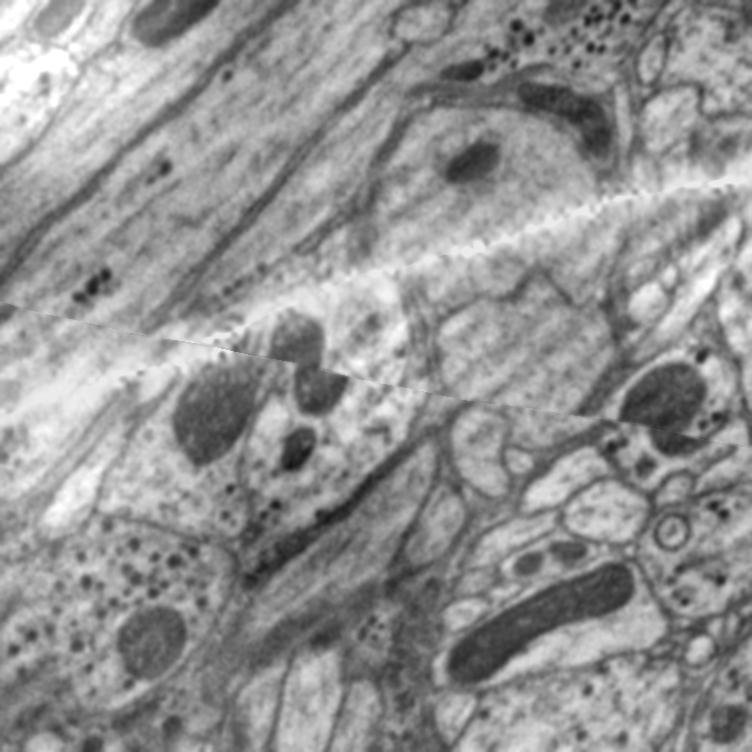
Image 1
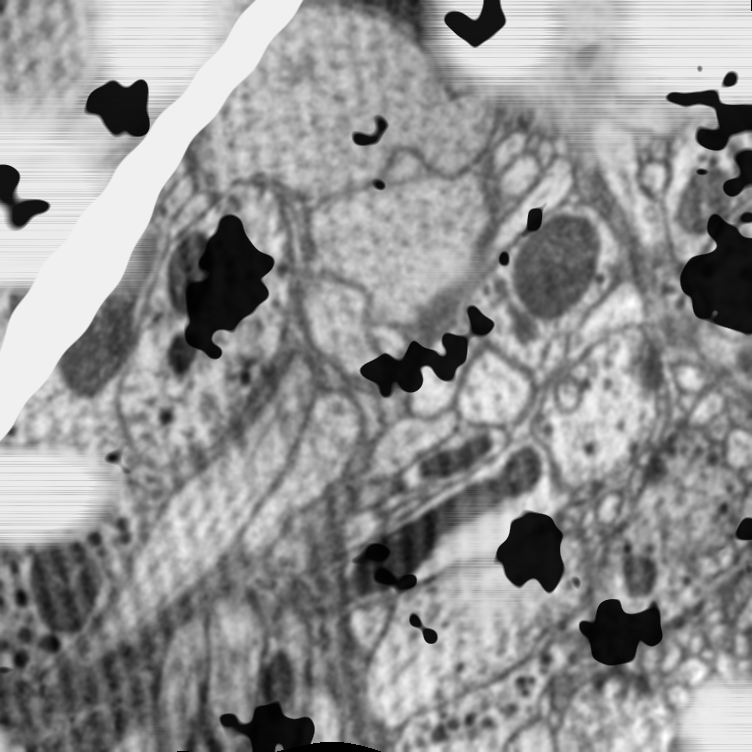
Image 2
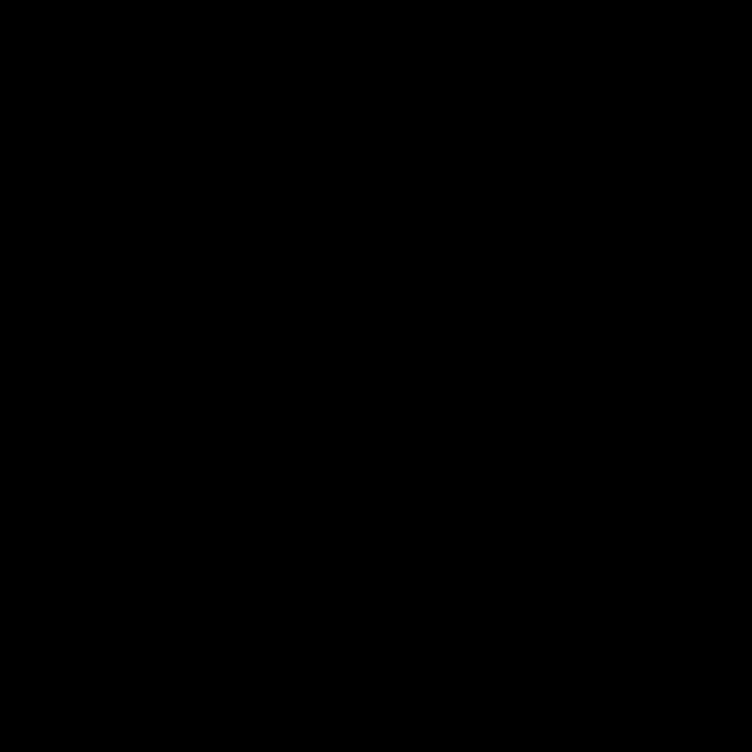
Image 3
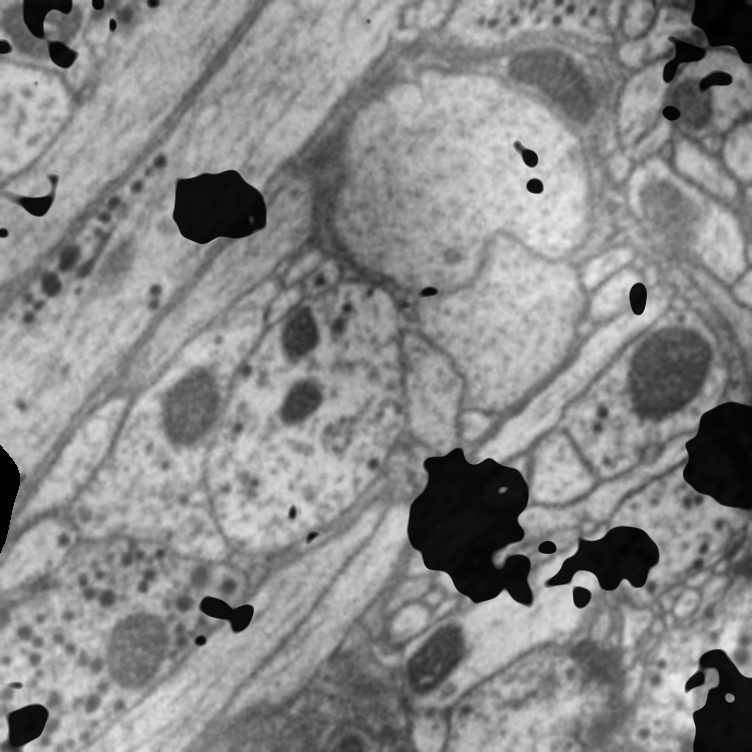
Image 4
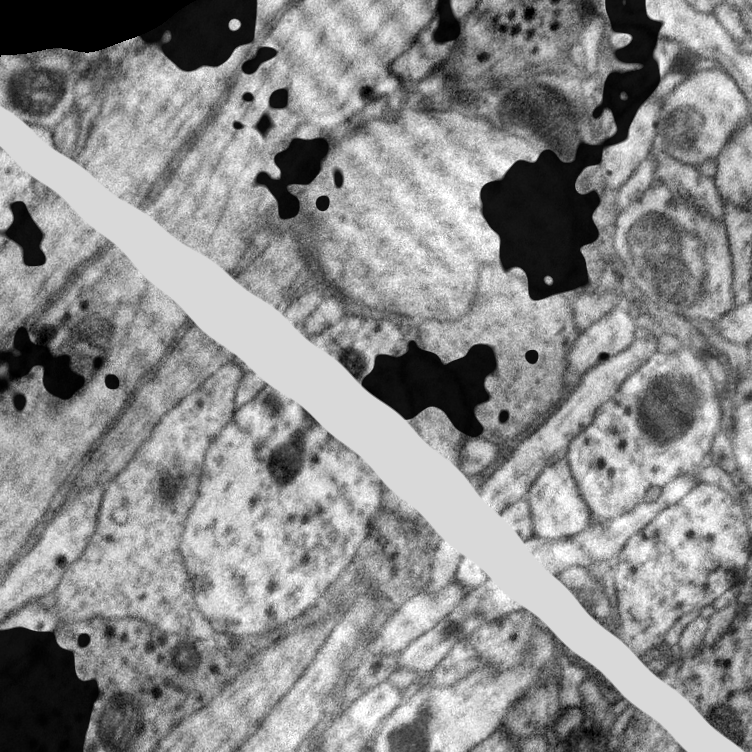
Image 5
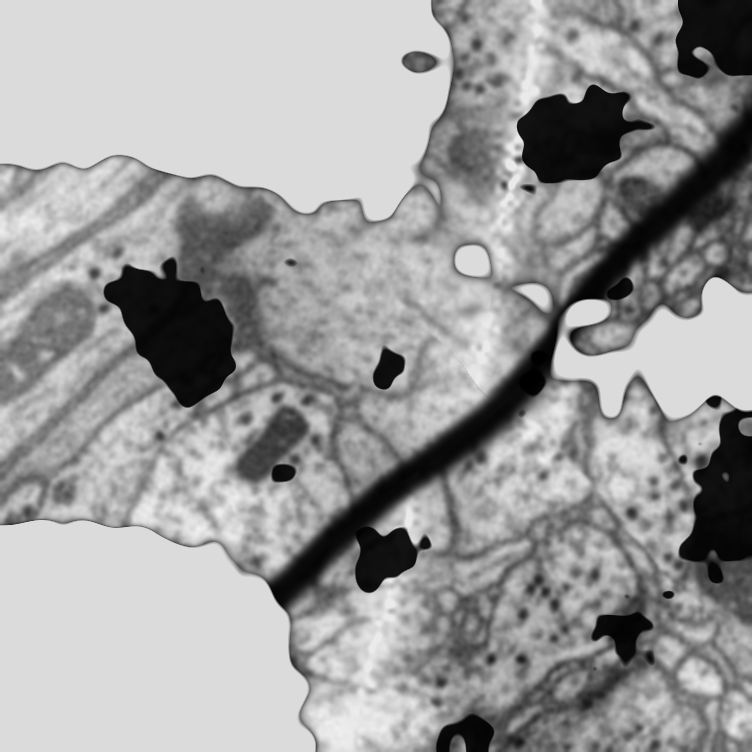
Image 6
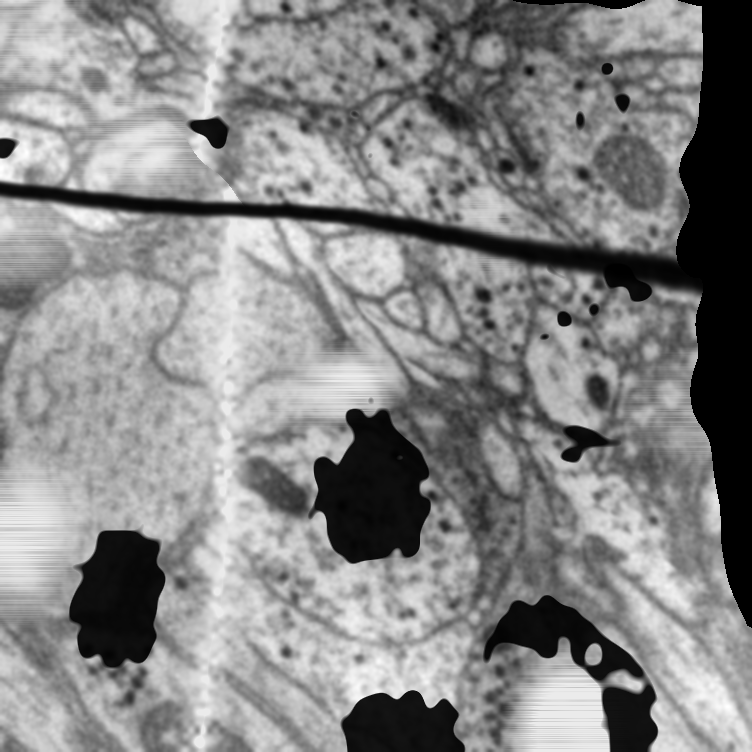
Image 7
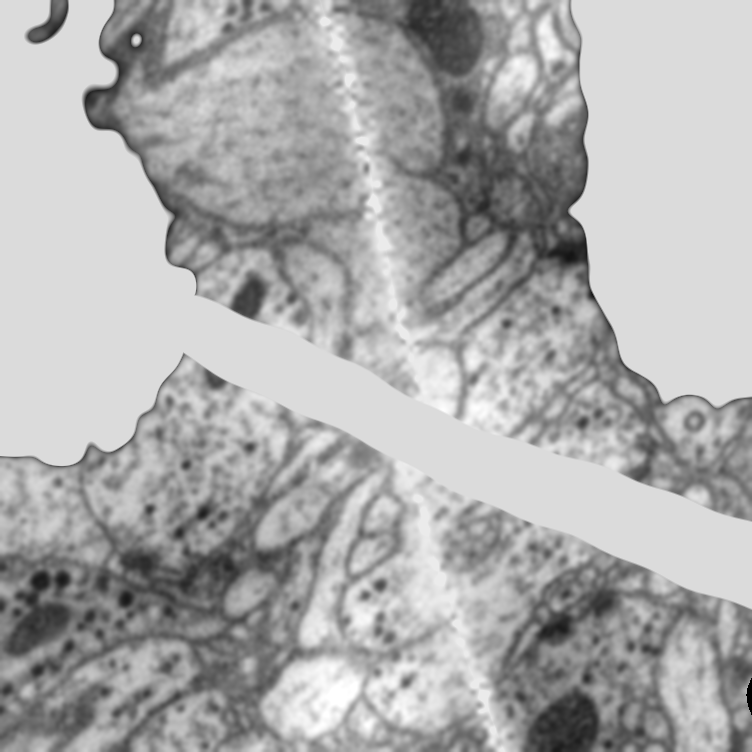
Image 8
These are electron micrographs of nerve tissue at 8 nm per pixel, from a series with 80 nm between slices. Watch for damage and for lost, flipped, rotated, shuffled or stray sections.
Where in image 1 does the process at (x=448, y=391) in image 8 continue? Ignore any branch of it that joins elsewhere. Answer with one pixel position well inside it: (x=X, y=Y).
(x=609, y=510)

